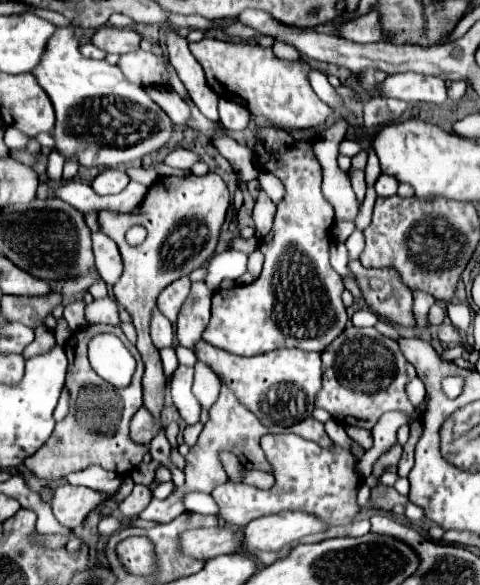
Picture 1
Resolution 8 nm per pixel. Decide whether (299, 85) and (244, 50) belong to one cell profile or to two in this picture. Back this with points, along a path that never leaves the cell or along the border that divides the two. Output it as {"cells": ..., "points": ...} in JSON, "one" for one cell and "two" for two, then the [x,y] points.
{"cells":"one","points":[[268,69]]}

